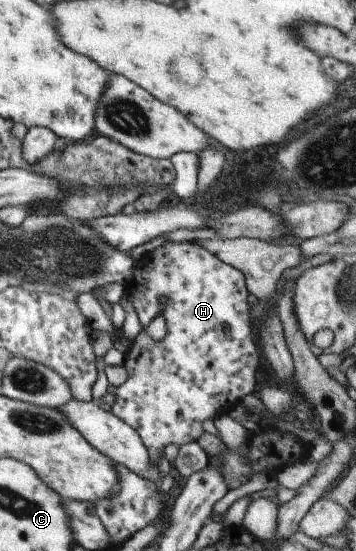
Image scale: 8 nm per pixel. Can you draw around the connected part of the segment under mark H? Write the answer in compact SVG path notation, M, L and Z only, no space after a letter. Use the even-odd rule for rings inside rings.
M165 241L163 245L155 247L155 250L148 255L142 257L136 262L135 267L133 267L133 273L129 279L123 281L123 288L126 290L126 295L131 299L131 305L133 306L133 311L139 319L139 324L142 330L139 332L138 337L132 341L132 344L125 351L123 369L127 373L127 379L122 385L117 387L115 391L115 401L111 405L110 413L113 413L118 419L121 419L123 423L127 423L129 427L137 433L139 440L147 453L149 453L149 459L157 465L159 459L161 459L161 453L165 449L166 445L176 445L181 446L185 443L191 443L191 441L196 441L199 435L202 435L203 421L207 419L213 420L219 411L229 411L234 408L243 395L247 393L254 393L257 389L257 378L259 370L259 349L256 346L254 337L252 336L252 329L250 328L250 314L249 309L251 305L251 296L247 293L245 289L245 281L243 281L243 275L231 267L219 260L215 255L211 255L207 249L199 247L197 243L179 241L179 243L173 243L173 241ZM163 297L163 303L157 303L157 299ZM156 315L161 315L165 321L166 332L163 338L159 341L152 340L149 335L145 332L144 328L152 321Z

